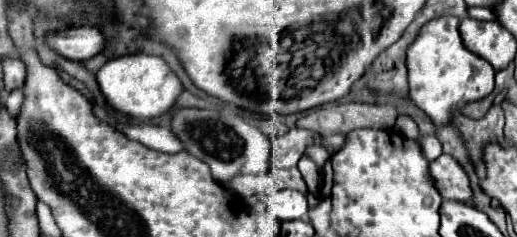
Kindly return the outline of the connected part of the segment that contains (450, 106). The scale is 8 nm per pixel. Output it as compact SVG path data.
M443 16L425 24L417 40L407 50L409 96L435 126L447 126L459 104L477 102L489 96L495 88L495 70L489 62L475 56L463 46L459 34L459 18Z

